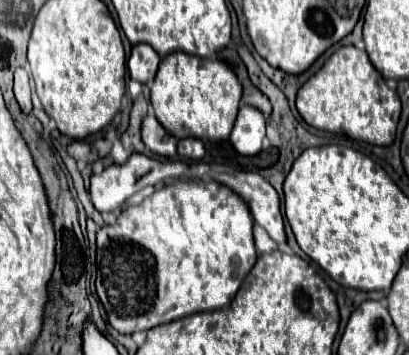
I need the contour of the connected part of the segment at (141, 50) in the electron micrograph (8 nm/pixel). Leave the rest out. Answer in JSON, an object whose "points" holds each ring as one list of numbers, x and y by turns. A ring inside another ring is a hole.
{"points":[[145,43,135,45,131,51,131,57,127,61,131,79,135,79,139,83,153,81,153,77,157,73,157,65,159,65,159,55,155,53,155,49,151,49]]}

